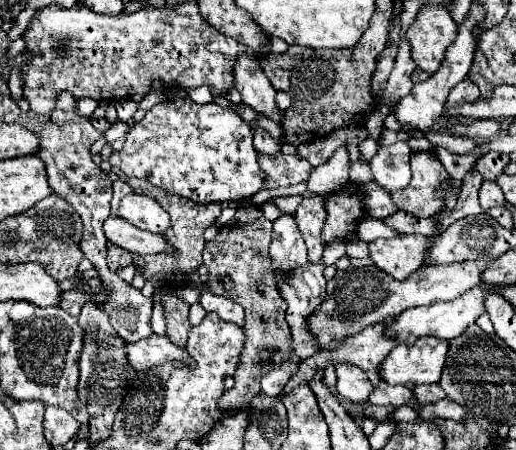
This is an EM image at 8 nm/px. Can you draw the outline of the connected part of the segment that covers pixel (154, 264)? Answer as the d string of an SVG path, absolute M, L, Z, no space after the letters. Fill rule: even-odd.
M173 196L173 210L167 210L171 214L171 230L169 234L165 234L165 240L169 240L169 244L173 244L177 248L175 254L157 254L157 256L147 256L147 258L133 258L133 264L143 268L145 278L151 278L153 274L163 274L163 280L169 286L181 286L185 280L185 274L189 270L195 270L201 264L201 252L205 246L205 238L203 232L219 218L221 214L221 204L197 204L197 202L189 202L189 198L181 198L181 196Z

